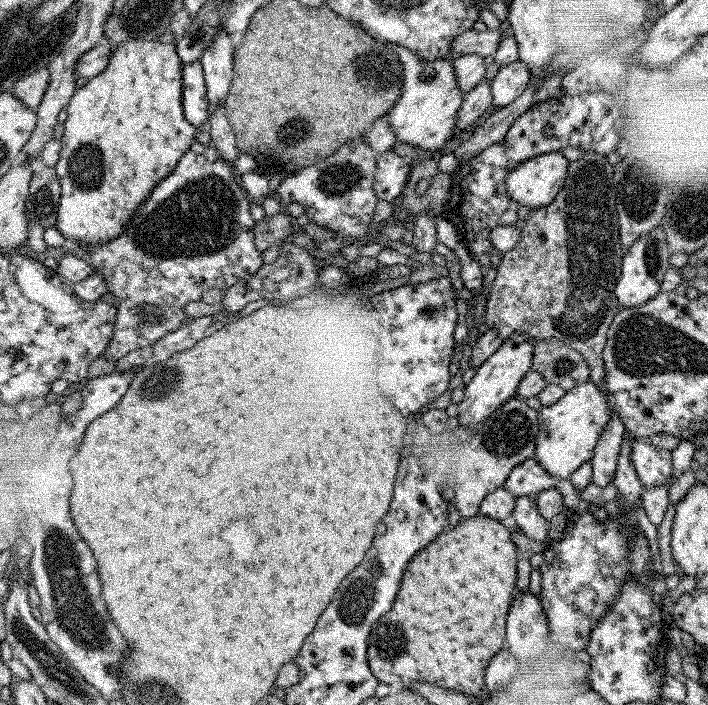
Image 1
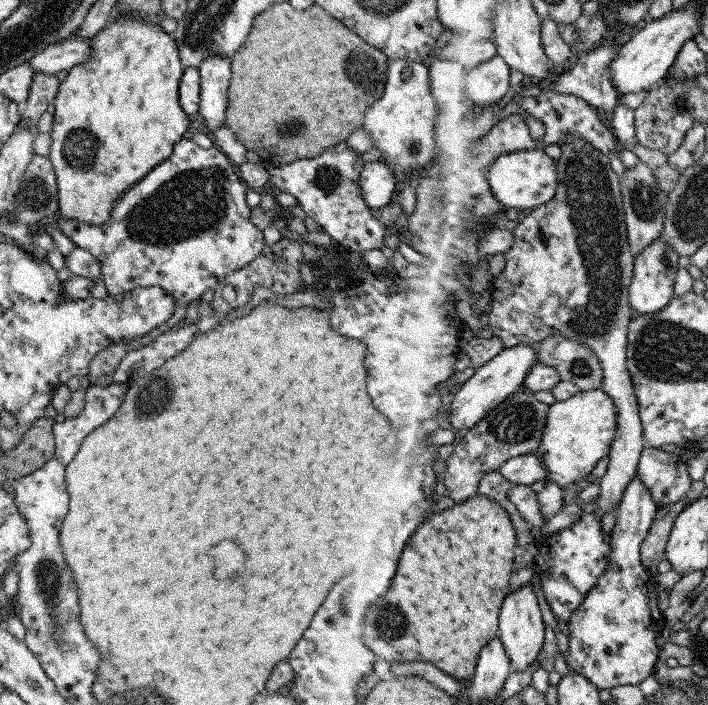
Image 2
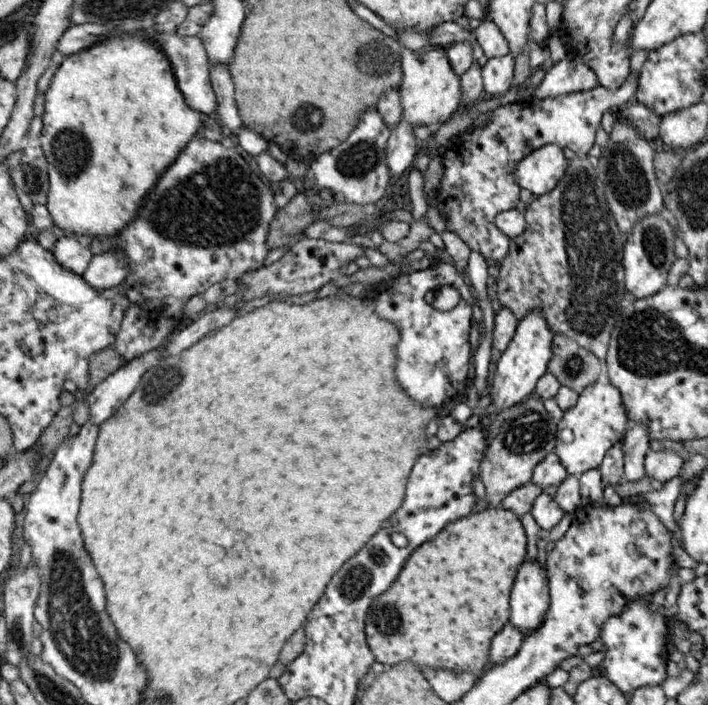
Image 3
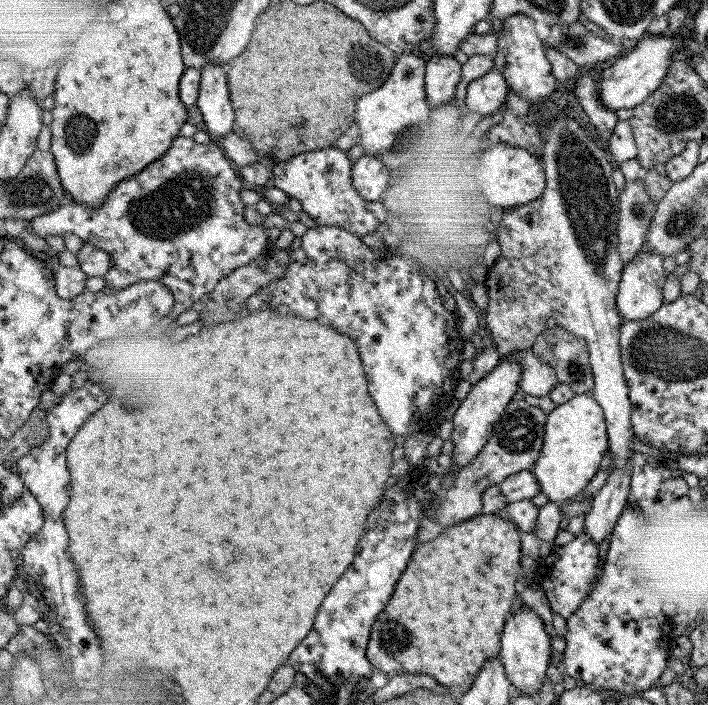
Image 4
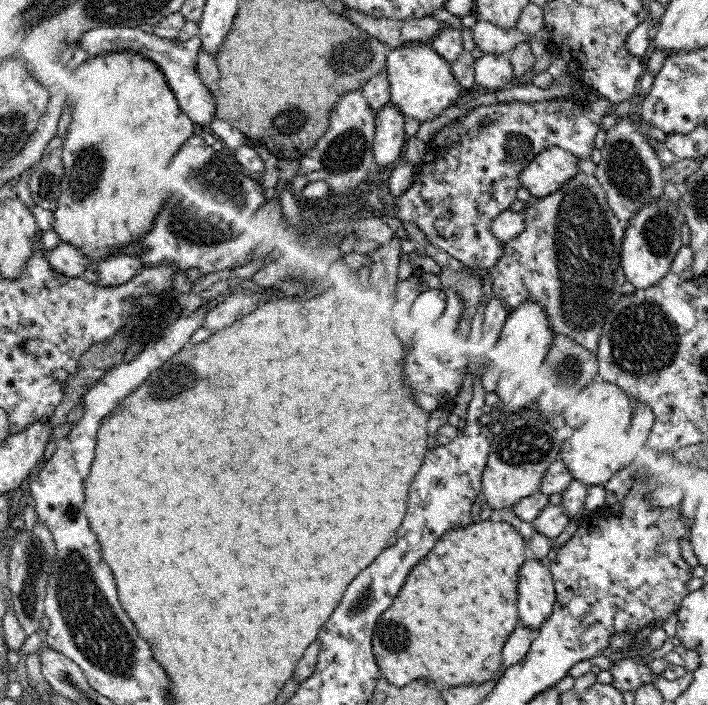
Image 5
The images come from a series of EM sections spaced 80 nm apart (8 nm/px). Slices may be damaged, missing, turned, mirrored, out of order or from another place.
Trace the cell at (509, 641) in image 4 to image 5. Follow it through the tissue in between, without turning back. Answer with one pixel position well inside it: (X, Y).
(535, 585)

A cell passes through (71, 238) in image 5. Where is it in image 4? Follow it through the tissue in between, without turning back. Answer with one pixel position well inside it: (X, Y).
(117, 107)

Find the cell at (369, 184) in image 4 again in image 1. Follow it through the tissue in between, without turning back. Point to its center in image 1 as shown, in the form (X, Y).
(392, 171)

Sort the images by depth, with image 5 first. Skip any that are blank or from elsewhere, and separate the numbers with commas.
5, 3, 1, 2, 4

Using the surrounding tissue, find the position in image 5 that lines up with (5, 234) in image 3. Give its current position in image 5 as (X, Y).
(12, 241)

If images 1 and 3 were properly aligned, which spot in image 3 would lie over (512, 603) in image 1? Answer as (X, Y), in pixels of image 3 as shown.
(517, 589)

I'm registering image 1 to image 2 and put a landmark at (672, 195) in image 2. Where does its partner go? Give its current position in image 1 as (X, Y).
(667, 194)

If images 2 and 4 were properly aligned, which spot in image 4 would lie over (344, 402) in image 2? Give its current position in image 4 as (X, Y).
(344, 400)

